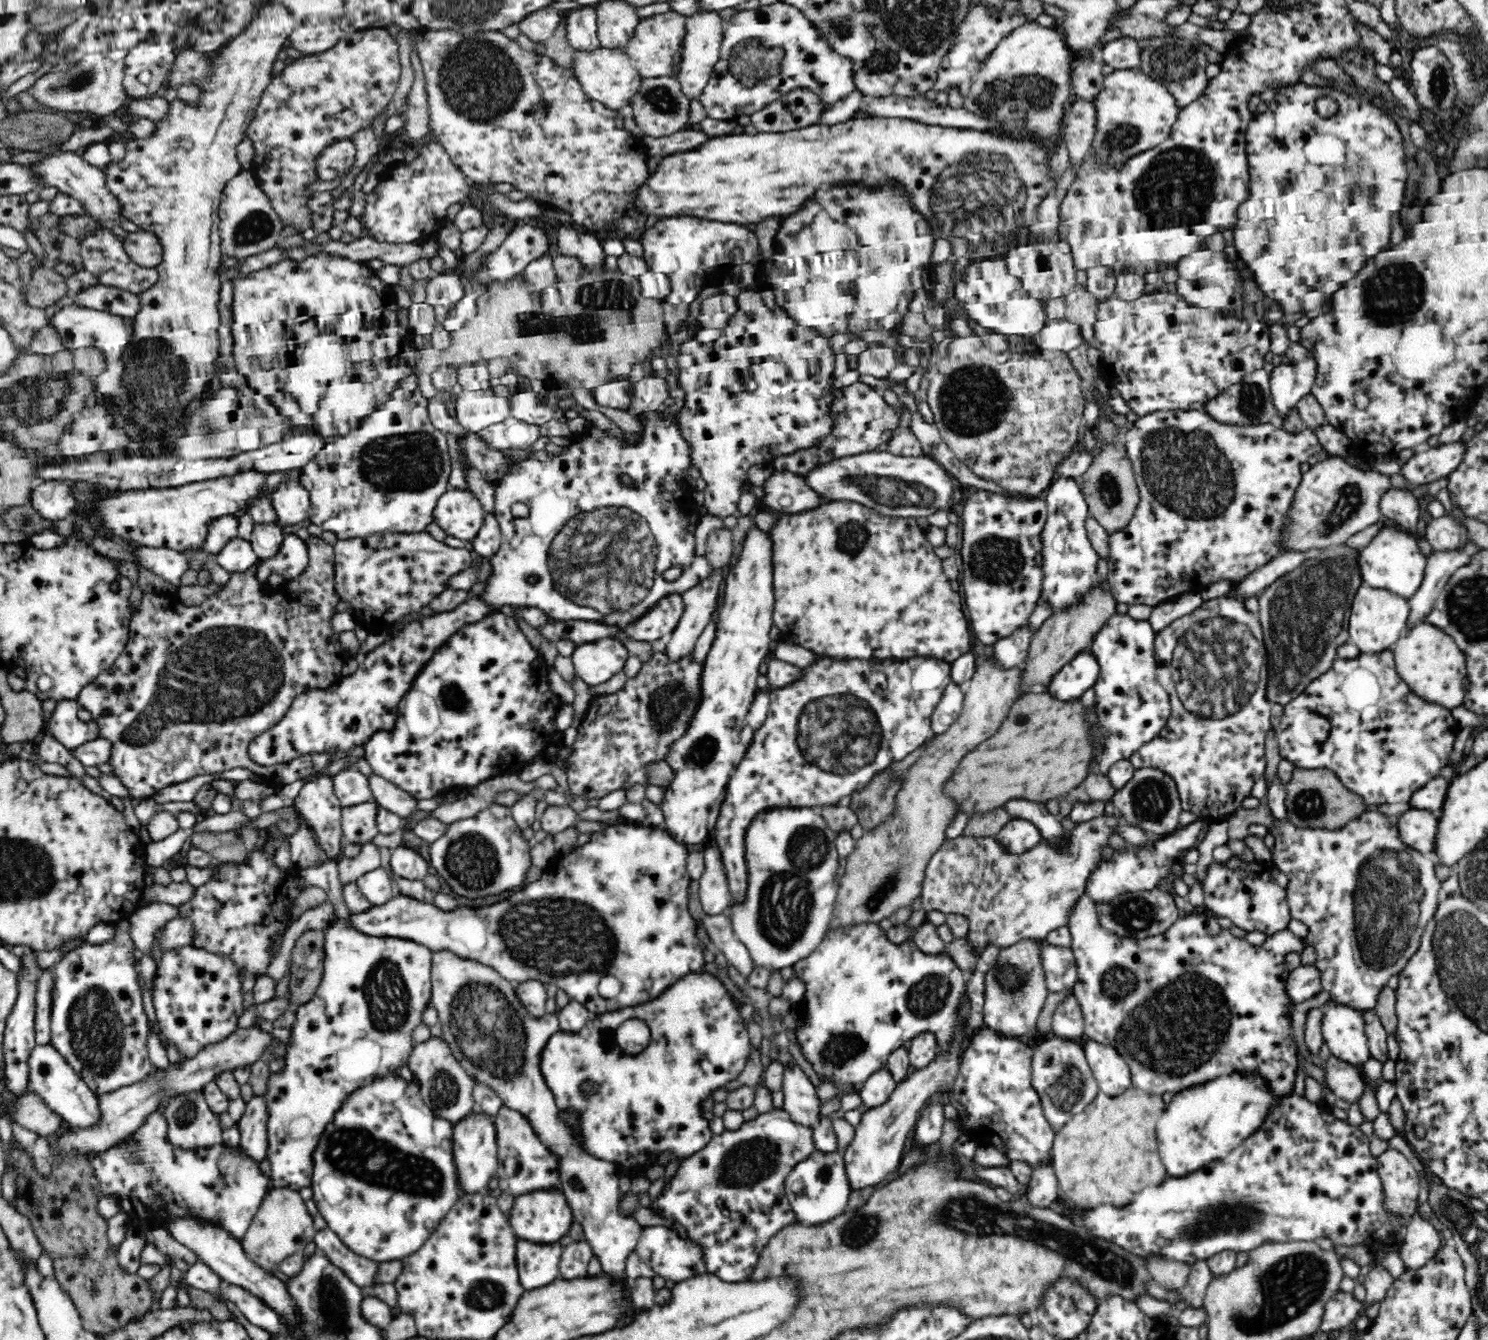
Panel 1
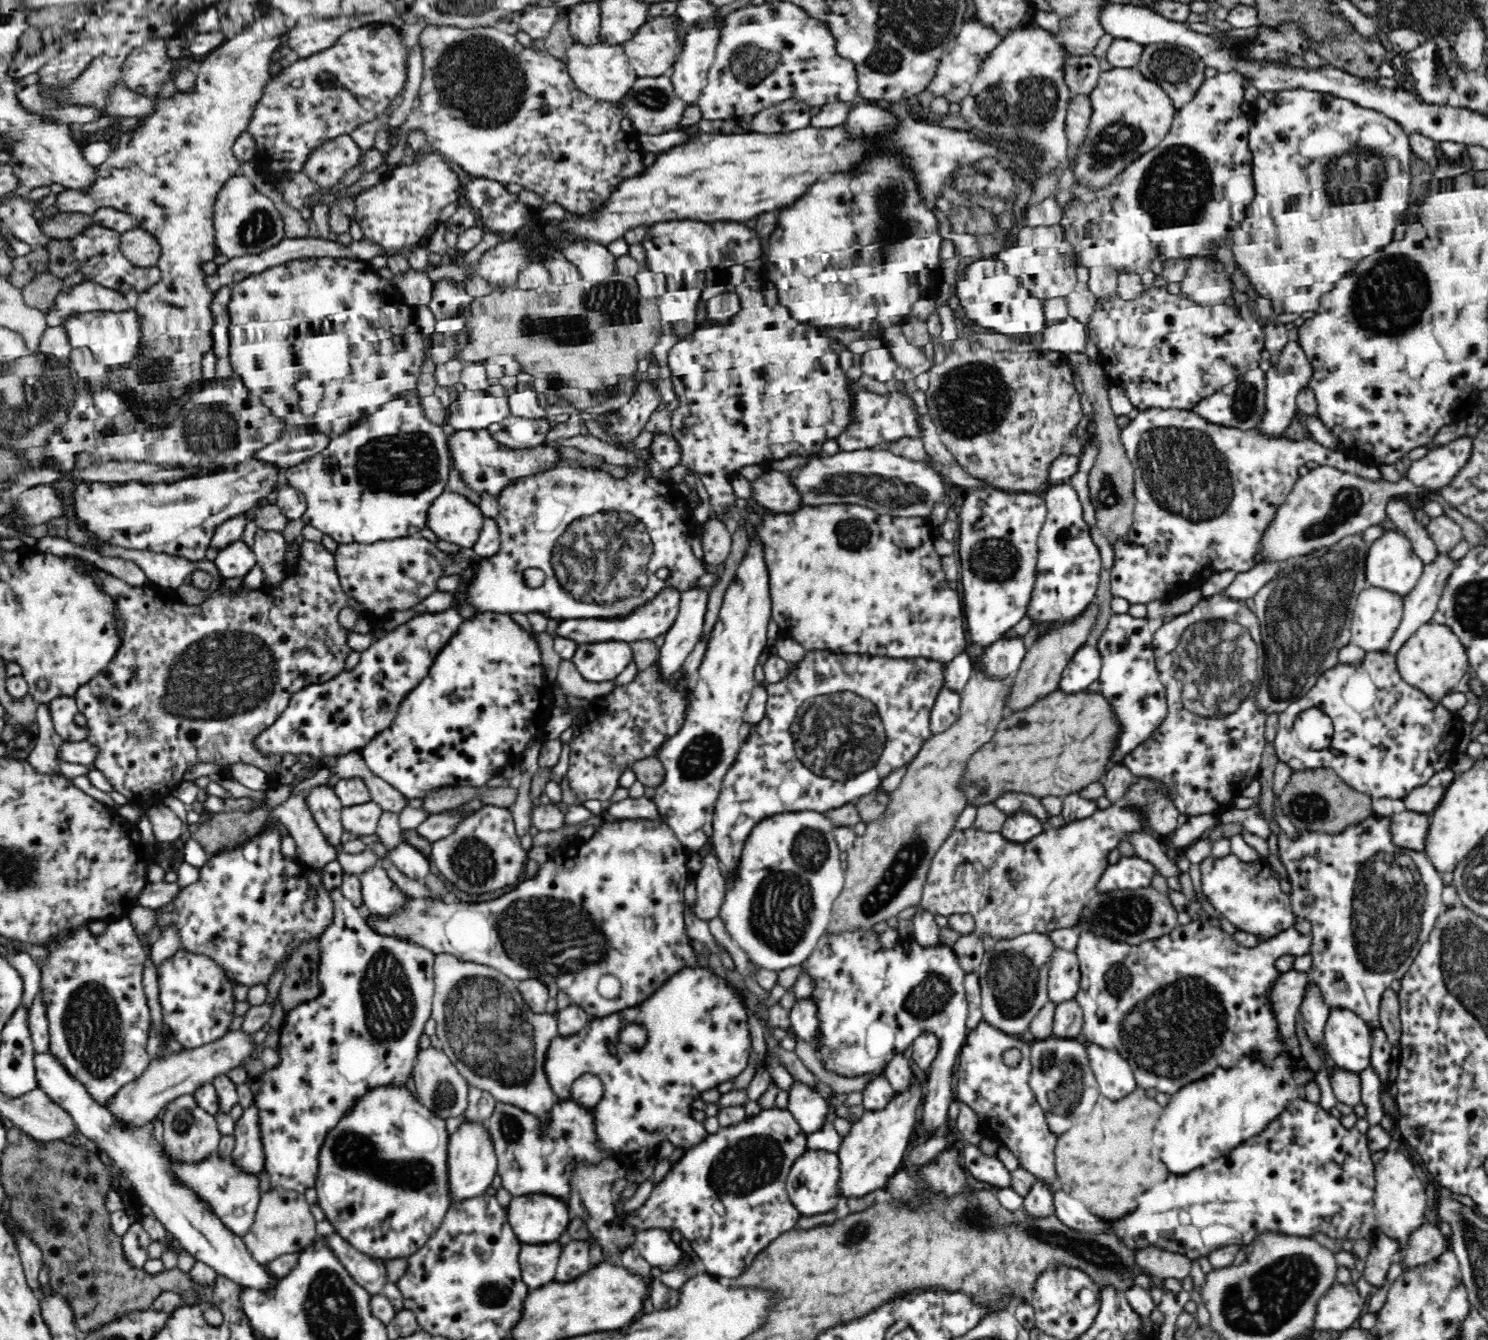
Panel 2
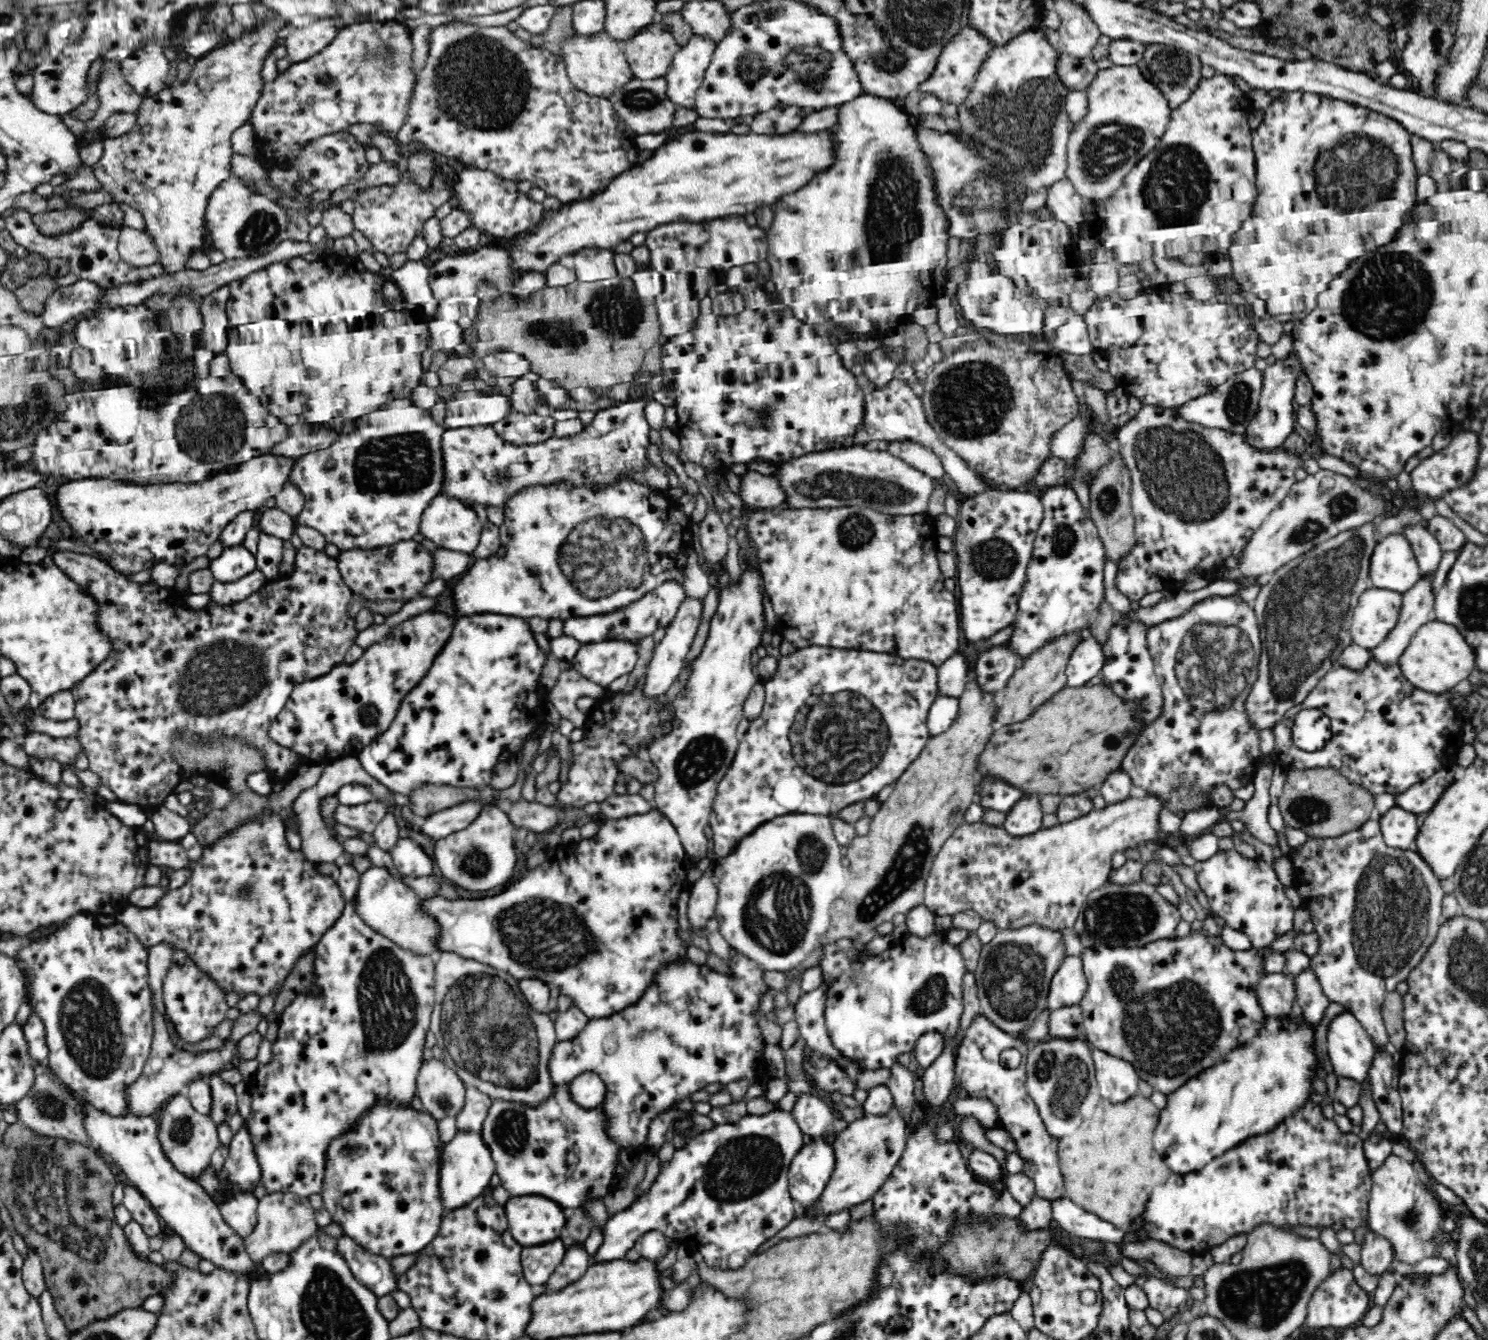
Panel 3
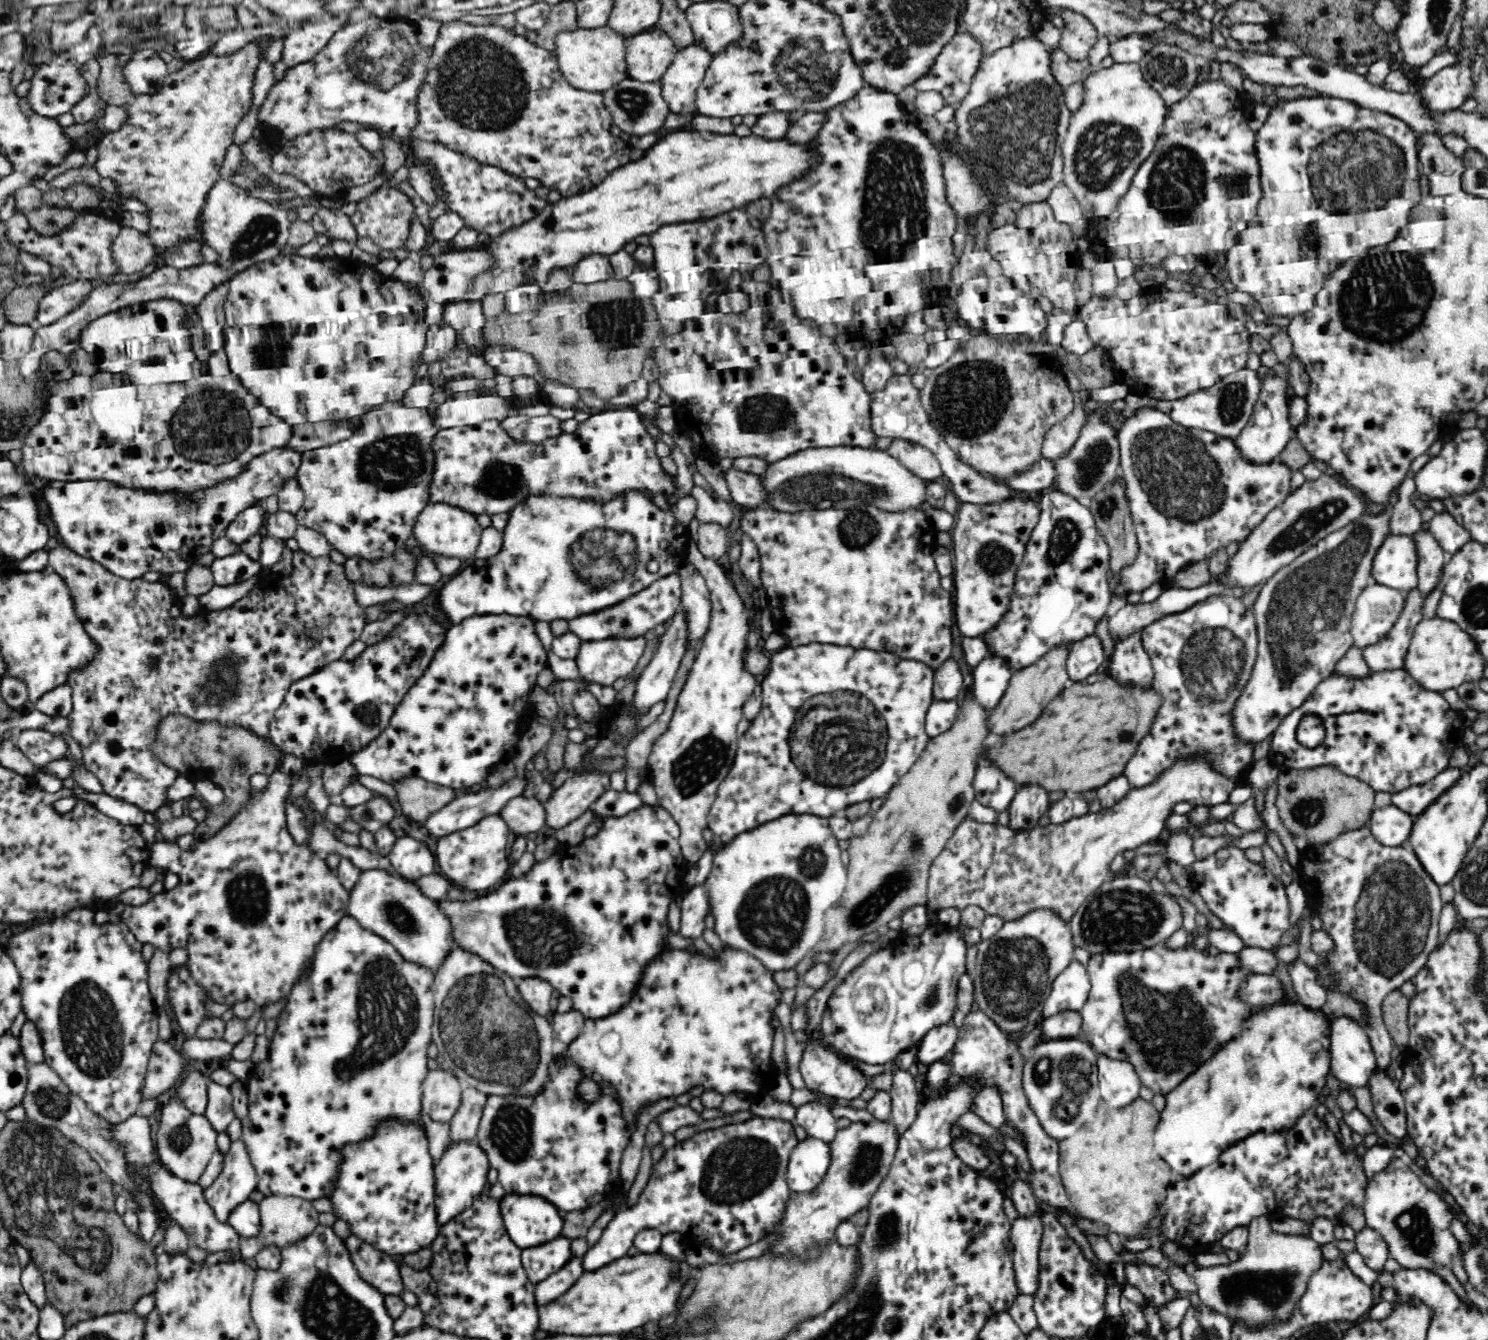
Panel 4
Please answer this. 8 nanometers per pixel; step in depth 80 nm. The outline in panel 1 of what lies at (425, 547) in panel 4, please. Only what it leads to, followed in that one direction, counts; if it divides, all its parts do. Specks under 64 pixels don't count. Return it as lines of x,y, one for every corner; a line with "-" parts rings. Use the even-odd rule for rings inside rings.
450,487
438,500
434,522
447,535
472,542
484,524
486,513
480,499
470,489

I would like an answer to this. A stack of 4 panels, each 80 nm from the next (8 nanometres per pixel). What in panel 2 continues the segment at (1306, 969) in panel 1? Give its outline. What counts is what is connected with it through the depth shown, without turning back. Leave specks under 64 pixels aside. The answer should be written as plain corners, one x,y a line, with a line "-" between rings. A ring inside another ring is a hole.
1296,969
1281,973
1278,984
1272,988
1272,1005
1274,1005
1274,1015
1280,1023
1280,1032
1286,1045
1290,1047
1293,1056
1298,1057
1303,1067
1306,1063
1300,1053
1300,1045
1296,1037
1296,1014
1302,1006
1308,984
1313,982
1312,975
1308,971

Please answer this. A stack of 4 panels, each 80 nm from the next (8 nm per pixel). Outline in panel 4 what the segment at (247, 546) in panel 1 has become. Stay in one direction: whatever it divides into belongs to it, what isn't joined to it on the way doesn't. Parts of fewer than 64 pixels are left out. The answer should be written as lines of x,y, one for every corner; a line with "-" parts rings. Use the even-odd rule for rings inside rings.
232,552
224,558
217,558
211,564
213,579
219,585
229,585
249,579
261,571
260,563
246,553

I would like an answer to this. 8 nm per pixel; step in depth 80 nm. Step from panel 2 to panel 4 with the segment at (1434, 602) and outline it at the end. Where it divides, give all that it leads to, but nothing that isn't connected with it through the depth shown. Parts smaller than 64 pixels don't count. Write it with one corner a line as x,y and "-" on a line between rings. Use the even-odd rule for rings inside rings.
1420,587
1411,588
1404,593
1404,606
1398,620
1386,635
1386,638
1377,642
1372,646
1362,648
1362,656
1366,657
1366,663
1370,670
1394,670
1403,668
1403,658
1406,656
1406,651
1410,646
1414,630
1422,620
1424,620
1424,605
1427,600
1427,594

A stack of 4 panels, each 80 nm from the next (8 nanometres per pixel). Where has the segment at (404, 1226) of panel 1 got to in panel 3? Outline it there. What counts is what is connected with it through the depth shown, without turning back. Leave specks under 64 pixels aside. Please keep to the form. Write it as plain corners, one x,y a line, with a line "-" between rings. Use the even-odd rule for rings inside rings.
378,1098
376,1102
366,1112
360,1114
360,1118
355,1120
356,1124
350,1126
350,1130
337,1134
327,1146
325,1152
325,1165
321,1180
320,1196
324,1202
323,1208
332,1217
332,1223
340,1225
341,1231
347,1237
357,1242
363,1249
376,1255
382,1255
387,1259
394,1256
404,1256
406,1254
417,1254
420,1252
437,1234
445,1215
444,1201
441,1195
441,1161
442,1140
440,1140
440,1130
438,1130
438,1119
434,1118
430,1112
416,1110
412,1105
406,1105
398,1099

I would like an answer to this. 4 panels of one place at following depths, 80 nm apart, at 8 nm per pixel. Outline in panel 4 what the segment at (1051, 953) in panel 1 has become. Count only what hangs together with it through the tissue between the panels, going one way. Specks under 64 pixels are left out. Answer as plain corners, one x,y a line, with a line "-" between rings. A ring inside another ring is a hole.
1072,959
1054,978
1043,1008
1045,1017
1070,1009
1080,1012
1090,990
1089,976
1084,964

